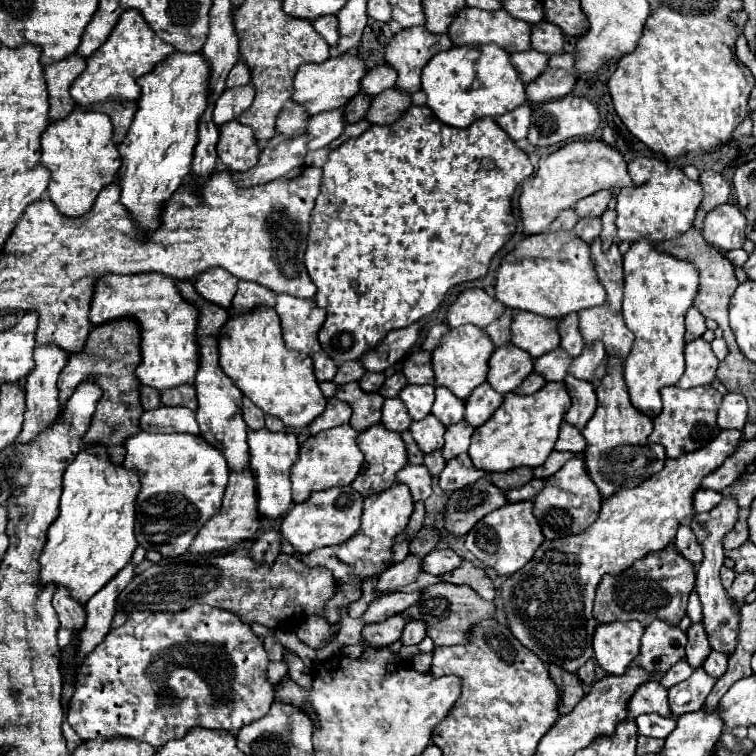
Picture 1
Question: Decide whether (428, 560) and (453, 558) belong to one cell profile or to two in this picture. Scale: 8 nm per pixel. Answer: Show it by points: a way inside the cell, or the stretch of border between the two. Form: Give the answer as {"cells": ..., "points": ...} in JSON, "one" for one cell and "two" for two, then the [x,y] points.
{"cells":"one","points":[[447,562]]}

